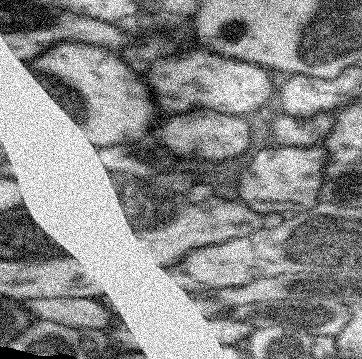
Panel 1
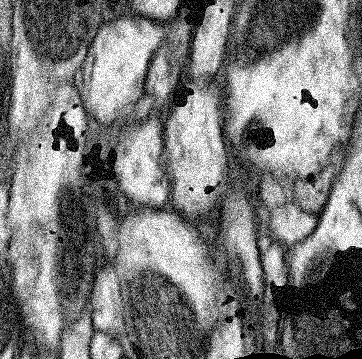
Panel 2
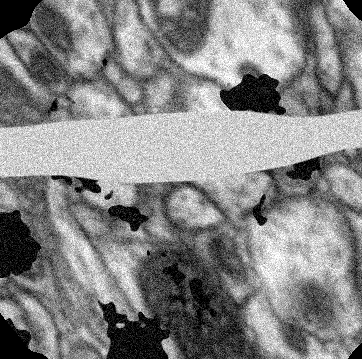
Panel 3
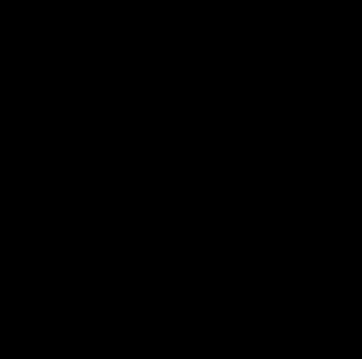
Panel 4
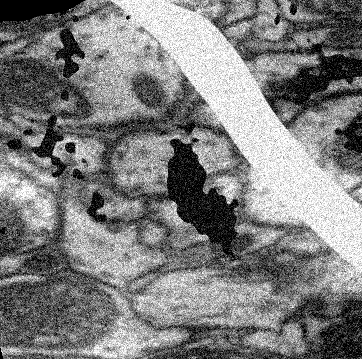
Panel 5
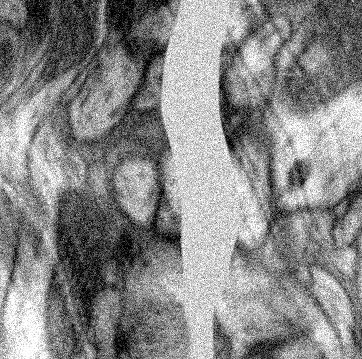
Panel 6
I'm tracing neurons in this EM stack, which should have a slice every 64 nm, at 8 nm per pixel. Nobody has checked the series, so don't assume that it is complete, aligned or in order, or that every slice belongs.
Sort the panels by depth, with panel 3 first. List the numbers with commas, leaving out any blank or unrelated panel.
3, 6, 1, 2, 5

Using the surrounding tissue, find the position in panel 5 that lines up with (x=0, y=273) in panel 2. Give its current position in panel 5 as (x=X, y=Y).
(x=334, y=331)

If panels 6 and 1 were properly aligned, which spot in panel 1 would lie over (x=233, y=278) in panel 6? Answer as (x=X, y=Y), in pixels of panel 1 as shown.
(x=113, y=82)

